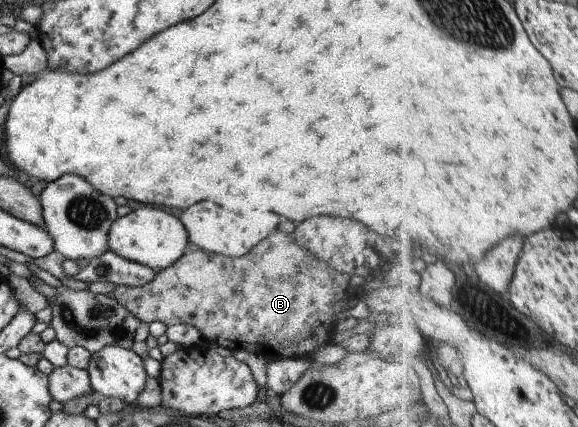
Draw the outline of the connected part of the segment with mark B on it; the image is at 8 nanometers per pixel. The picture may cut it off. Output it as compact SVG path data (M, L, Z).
M275 230L275 238L273 234L269 234L265 240L261 240L257 246L251 248L251 250L243 257L226 257L225 255L218 255L217 253L208 253L201 249L189 247L185 253L183 253L173 264L165 267L155 274L154 279L142 287L128 287L125 285L115 285L112 290L113 298L121 305L124 306L135 318L138 318L140 322L153 322L155 320L163 322L169 326L172 324L191 324L203 337L207 343L212 343L218 347L225 347L230 353L234 353L238 349L245 349L247 351L253 351L258 355L263 354L270 355L273 360L284 358L313 358L314 352L321 347L329 344L333 333L335 332L335 325L339 320L333 321L333 314L337 314L338 311L345 310L346 304L343 296L348 294L348 279L349 276L343 273L337 273L334 268L326 265L320 260L314 259L309 252L301 248L289 234L283 234L279 230Z

